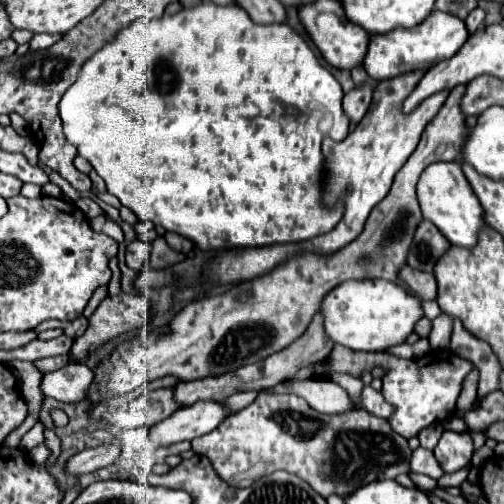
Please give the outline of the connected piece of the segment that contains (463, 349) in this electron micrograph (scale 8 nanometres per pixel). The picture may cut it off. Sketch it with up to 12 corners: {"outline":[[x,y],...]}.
{"outline":[[453,318],[451,350],[479,370],[481,398],[499,390],[499,360],[483,340]]}

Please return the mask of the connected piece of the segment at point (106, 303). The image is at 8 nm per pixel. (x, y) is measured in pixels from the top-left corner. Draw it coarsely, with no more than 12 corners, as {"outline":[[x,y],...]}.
{"outline":[[107,296],[71,348],[81,362],[109,338],[149,320],[149,300]]}

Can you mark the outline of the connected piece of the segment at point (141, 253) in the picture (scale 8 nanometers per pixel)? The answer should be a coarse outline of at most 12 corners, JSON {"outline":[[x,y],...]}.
{"outline":[[133,240],[127,246],[127,266],[149,268],[151,243]]}

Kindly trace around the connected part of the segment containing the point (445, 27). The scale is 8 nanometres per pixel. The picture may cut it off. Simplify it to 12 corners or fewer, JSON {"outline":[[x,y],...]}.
{"outline":[[435,10],[417,28],[373,34],[363,66],[375,80],[429,70],[469,32]]}

